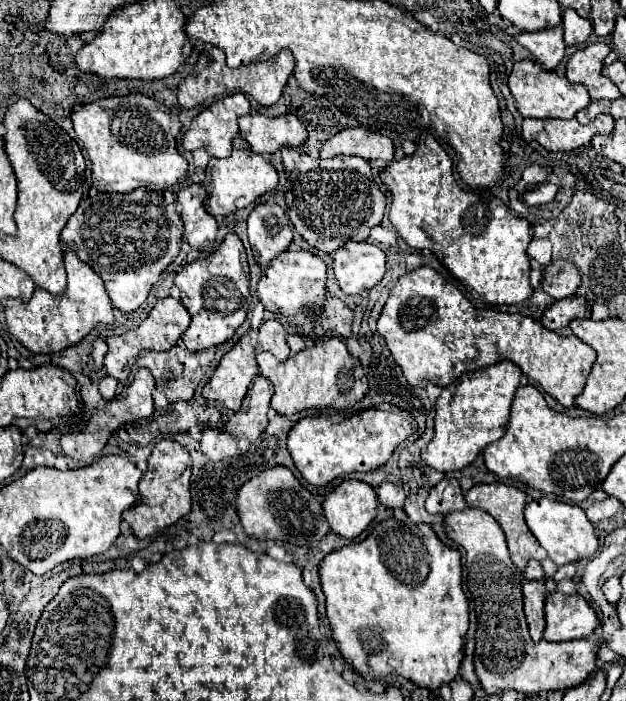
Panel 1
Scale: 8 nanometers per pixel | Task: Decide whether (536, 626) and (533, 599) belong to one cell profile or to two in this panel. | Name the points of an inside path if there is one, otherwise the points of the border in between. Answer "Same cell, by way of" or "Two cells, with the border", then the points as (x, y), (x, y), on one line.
Same cell, by way of (536, 613)

